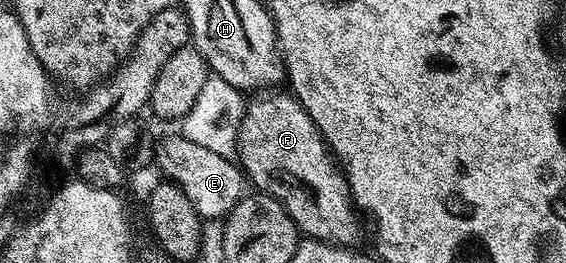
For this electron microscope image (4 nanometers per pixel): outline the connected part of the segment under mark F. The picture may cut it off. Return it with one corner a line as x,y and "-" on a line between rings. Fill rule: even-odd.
282,91
263,92
263,97
243,108
237,164
257,192
271,195
283,204
303,236
353,246
360,227
350,186
306,108
289,92
278,92

